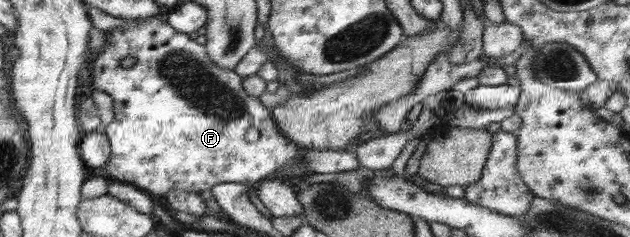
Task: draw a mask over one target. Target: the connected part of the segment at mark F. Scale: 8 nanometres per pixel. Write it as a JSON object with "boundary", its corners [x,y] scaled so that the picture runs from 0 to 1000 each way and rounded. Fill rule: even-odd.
{"boundary":[[[259,68],[243,72],[240,80],[202,84],[202,110],[195,118],[183,118],[173,135],[163,139],[170,148],[167,194],[152,207],[154,245],[144,266],[141,308],[146,321],[148,376],[151,388],[165,388],[178,414],[181,498],[178,515],[163,536],[160,553],[170,574],[175,603],[175,658],[170,688],[160,705],[170,722],[175,755],[195,768],[238,823],[259,827],[270,806],[300,806],[303,814],[317,814],[325,797],[335,797],[343,772],[383,772],[397,789],[400,772],[424,759],[430,751],[438,722],[448,713],[454,688],[460,688],[467,662],[473,662],[476,629],[468,599],[457,591],[435,519],[435,502],[429,464],[414,439],[408,414],[402,414],[384,384],[384,338],[370,295],[351,291],[344,283],[325,224],[324,190],[313,186],[308,165],[302,165],[297,148],[281,139],[275,114],[268,114]],[[195,241],[211,241],[214,266],[205,287],[189,278],[189,257]]]}

